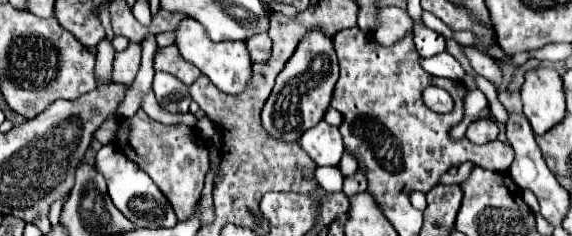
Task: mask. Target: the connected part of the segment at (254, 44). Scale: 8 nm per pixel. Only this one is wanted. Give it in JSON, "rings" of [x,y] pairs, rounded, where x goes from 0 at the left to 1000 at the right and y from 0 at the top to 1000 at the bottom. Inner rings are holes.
{"rings":[[[467,136],[446,144],[435,169],[428,169],[439,263],[467,263],[474,246],[474,161]]]}

